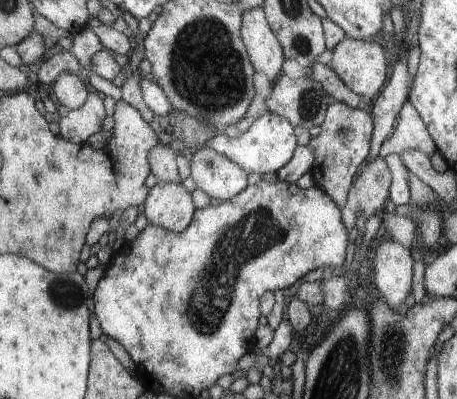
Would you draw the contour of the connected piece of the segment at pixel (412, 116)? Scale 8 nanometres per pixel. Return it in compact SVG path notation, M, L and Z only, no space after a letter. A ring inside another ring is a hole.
M409 101L401 108L397 127L379 148L379 156L385 158L391 153L401 155L405 149L417 149L427 155L437 150L427 126Z

